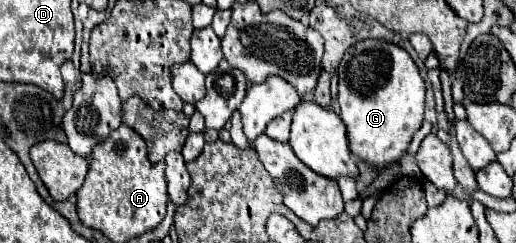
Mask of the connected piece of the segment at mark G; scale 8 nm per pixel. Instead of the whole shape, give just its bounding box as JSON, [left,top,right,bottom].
[338,40,424,168]

